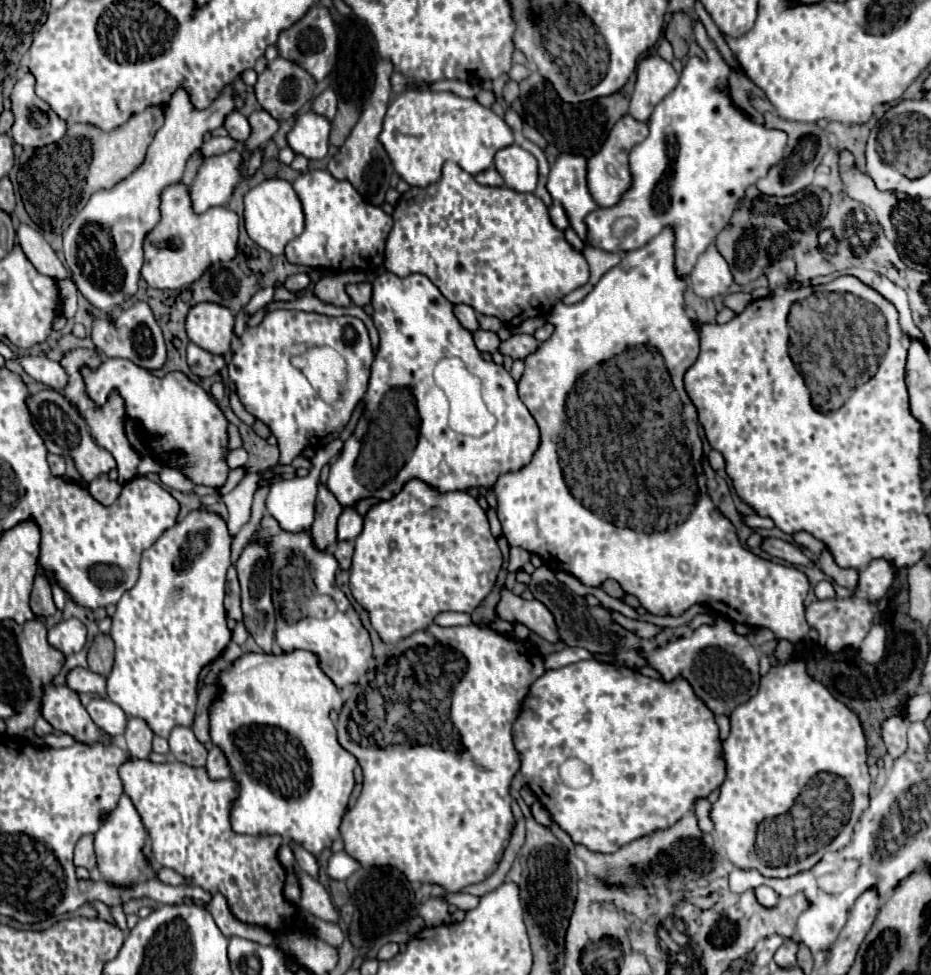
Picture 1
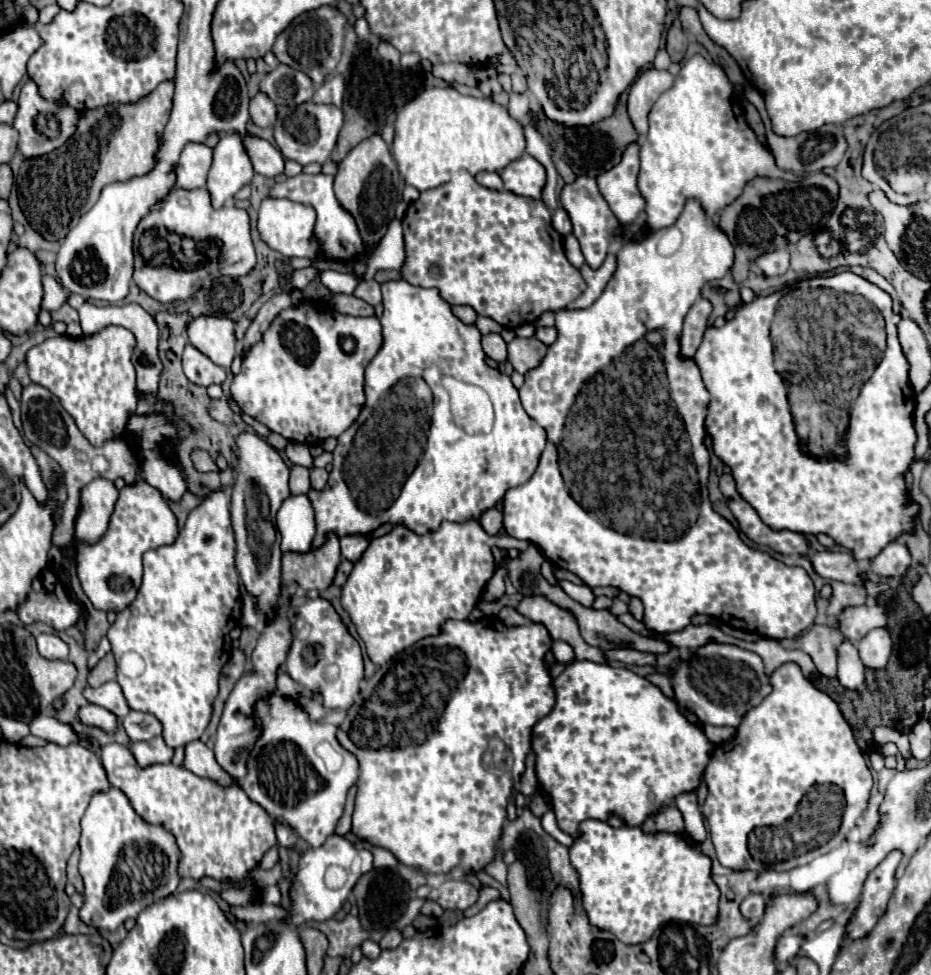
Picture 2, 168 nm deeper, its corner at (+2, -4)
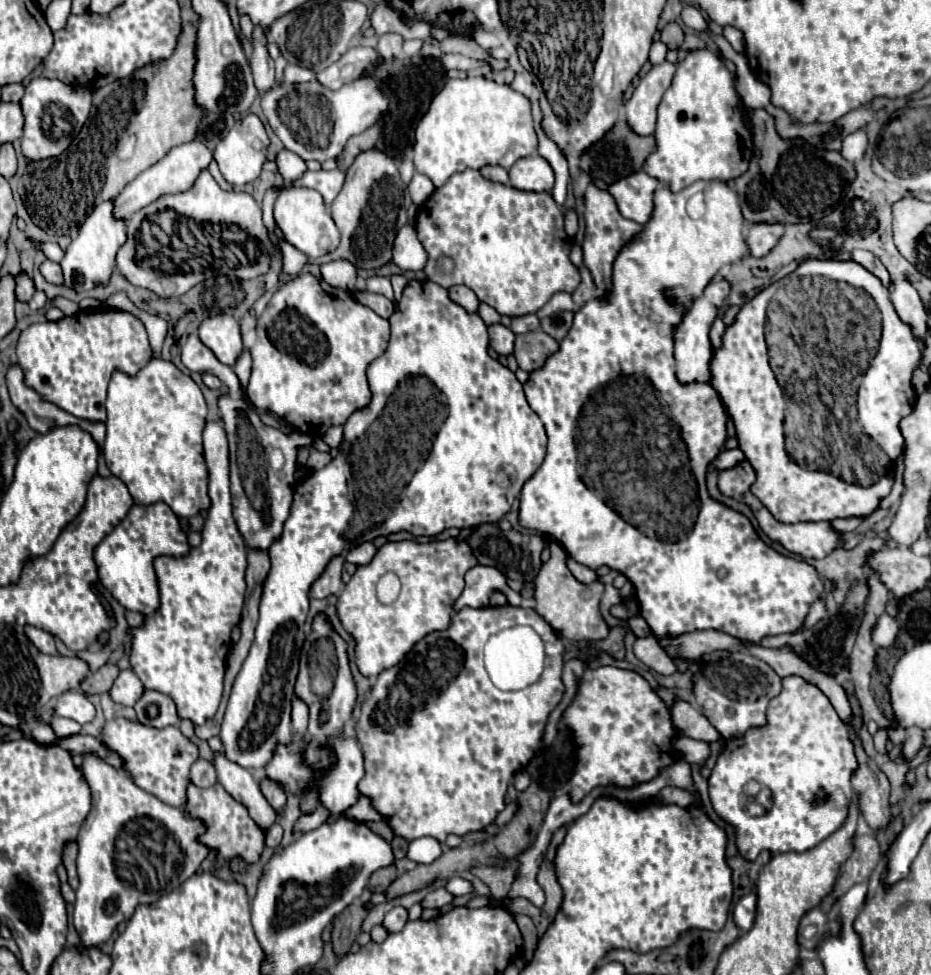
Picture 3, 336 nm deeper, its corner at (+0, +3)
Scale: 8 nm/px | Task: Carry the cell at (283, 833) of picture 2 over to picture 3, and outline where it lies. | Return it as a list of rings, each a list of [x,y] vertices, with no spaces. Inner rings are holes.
[[[261,779],[259,785],[261,785],[261,793],[269,801],[269,805],[275,809],[275,813],[283,815],[283,807],[285,807],[285,801],[287,801],[283,789],[279,785],[273,785],[273,781],[265,781],[265,779]]]

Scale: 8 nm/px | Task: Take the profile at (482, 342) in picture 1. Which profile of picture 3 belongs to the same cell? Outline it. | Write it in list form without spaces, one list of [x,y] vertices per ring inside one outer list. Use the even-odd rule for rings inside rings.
[[[491,325],[489,327],[489,345],[497,355],[511,355],[513,353],[513,341],[515,335],[509,327],[503,325]]]

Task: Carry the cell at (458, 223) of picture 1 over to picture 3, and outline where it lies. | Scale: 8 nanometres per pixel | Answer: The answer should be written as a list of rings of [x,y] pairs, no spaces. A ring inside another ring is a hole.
[[[475,169],[455,173],[443,187],[433,191],[433,195],[417,211],[415,231],[429,257],[423,269],[427,281],[441,287],[465,285],[477,295],[479,301],[491,305],[497,313],[507,317],[537,313],[553,293],[573,293],[581,283],[577,267],[569,261],[571,241],[563,229],[563,211],[557,207],[553,197],[549,193],[519,191],[511,185],[485,181],[485,177],[481,177],[481,173]],[[441,255],[453,259],[455,269],[451,275],[437,271],[435,263]]]

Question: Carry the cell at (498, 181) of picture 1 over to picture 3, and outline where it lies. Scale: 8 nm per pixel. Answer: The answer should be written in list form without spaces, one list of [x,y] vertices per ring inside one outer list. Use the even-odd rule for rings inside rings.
[[[483,167],[483,169],[479,169],[481,171],[481,175],[485,177],[485,179],[489,179],[489,181],[497,181],[497,183],[503,183],[503,185],[509,185],[509,175],[507,175],[507,171],[503,169],[503,167]]]

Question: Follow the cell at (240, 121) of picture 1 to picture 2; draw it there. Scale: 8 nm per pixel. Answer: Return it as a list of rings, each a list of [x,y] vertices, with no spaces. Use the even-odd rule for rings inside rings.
[[[245,136],[245,148],[249,152],[249,158],[257,174],[267,176],[267,178],[275,178],[283,174],[285,170],[283,154],[275,146],[271,146],[267,140]]]

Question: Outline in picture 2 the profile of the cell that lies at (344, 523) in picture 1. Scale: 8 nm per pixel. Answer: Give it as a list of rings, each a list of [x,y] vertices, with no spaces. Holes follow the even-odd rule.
[[[359,534],[341,538],[341,554],[349,562],[357,562],[363,556],[363,552],[367,550],[367,546],[369,546],[367,538],[365,536],[359,536]]]

